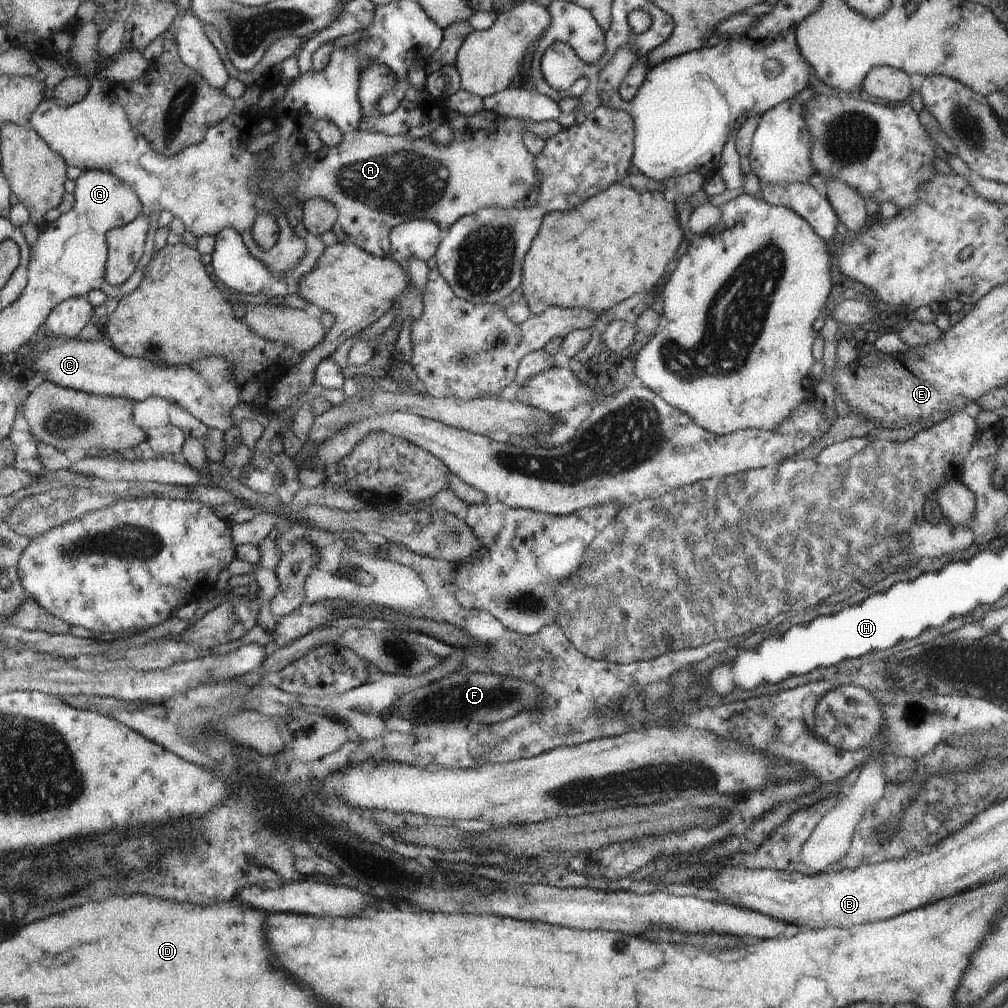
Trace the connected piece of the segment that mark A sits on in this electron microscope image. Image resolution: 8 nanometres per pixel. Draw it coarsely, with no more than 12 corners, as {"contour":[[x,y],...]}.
{"contour":[[555,120],[467,128],[449,146],[358,130],[293,167],[303,204],[384,258],[391,230],[536,202]]}

